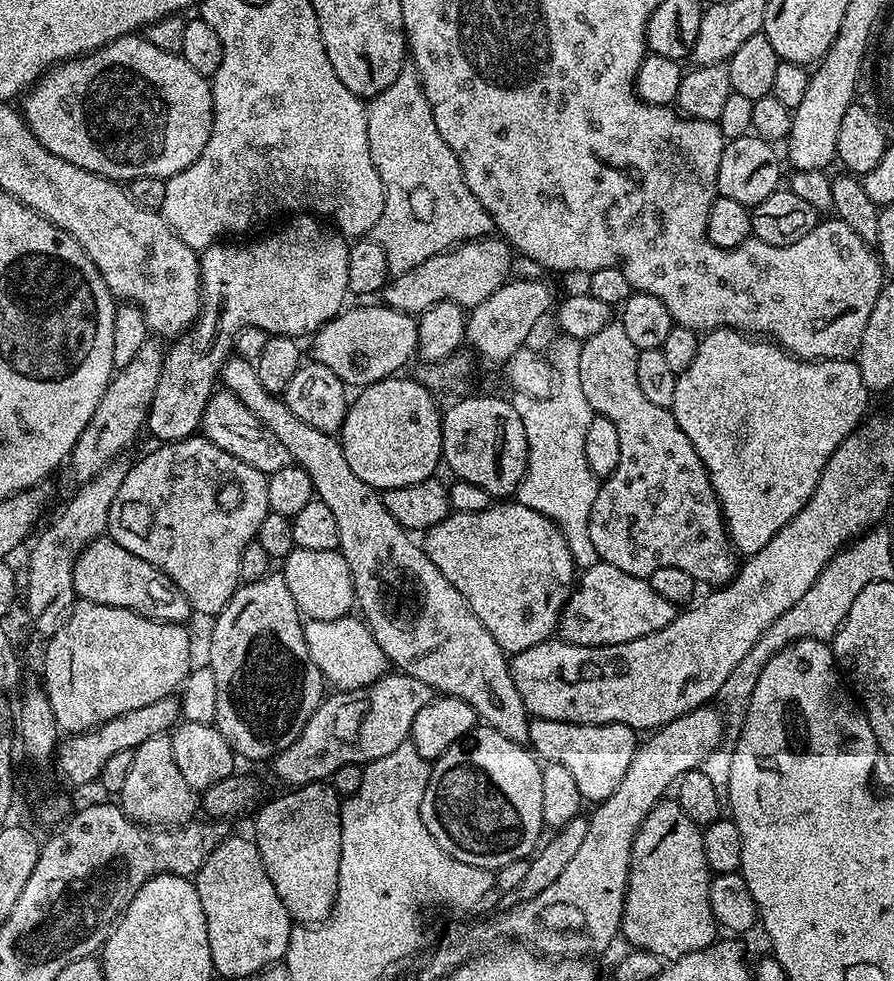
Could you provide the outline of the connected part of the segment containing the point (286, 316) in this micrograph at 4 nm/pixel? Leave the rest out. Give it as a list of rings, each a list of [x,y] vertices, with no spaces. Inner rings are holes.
[[[296,214],[285,228],[280,228],[277,232],[272,232],[269,236],[264,236],[261,240],[252,240],[249,244],[224,244],[228,242],[217,242],[211,244],[209,248],[203,249],[199,253],[200,257],[200,313],[196,315],[196,322],[184,333],[171,341],[172,349],[169,347],[164,354],[164,365],[162,366],[162,378],[158,378],[158,386],[154,390],[154,398],[150,402],[150,410],[146,421],[147,431],[152,431],[157,436],[157,441],[171,442],[174,440],[185,440],[188,436],[197,435],[202,414],[206,410],[206,402],[210,402],[214,389],[218,384],[218,377],[226,361],[233,355],[236,336],[246,326],[258,326],[266,330],[269,336],[291,336],[293,338],[311,337],[326,322],[333,320],[336,315],[345,307],[349,299],[348,279],[346,278],[346,262],[348,261],[349,241],[341,236],[335,227],[321,222],[312,214]]]

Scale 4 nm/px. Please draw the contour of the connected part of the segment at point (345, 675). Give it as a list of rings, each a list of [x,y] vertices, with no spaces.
[[[349,614],[333,620],[305,619],[304,637],[306,638],[306,650],[310,650],[310,658],[314,662],[314,666],[318,666],[321,676],[333,689],[349,692],[355,688],[370,686],[376,680],[381,680],[383,676],[387,676],[390,671],[390,665],[382,646],[378,646],[374,634],[359,615]]]

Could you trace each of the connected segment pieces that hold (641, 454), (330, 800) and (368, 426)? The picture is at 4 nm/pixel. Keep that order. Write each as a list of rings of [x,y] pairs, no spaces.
[[[620,323],[607,324],[594,338],[581,343],[578,374],[582,394],[586,394],[593,413],[610,418],[614,430],[618,430],[618,466],[603,477],[598,498],[594,498],[594,506],[590,506],[588,529],[597,557],[605,564],[618,566],[618,570],[626,570],[631,576],[651,578],[654,570],[674,566],[674,570],[682,570],[690,574],[693,581],[700,583],[701,580],[707,586],[729,584],[736,577],[738,556],[728,538],[724,511],[720,509],[708,471],[671,411],[654,406],[654,402],[643,396],[638,386],[638,352]]]
[[[327,783],[305,784],[293,787],[285,796],[272,800],[269,804],[261,803],[256,816],[256,833],[254,839],[262,854],[266,874],[274,882],[282,906],[292,915],[293,921],[301,925],[320,924],[332,914],[332,907],[338,894],[338,866],[342,858],[342,826],[340,825],[341,797],[336,797]]]
[[[404,374],[388,377],[373,384],[361,387],[349,403],[344,424],[340,427],[338,439],[346,454],[346,462],[350,462],[350,470],[362,478],[372,488],[383,490],[410,486],[423,480],[431,480],[437,475],[436,467],[441,467],[440,451],[440,417],[441,409],[436,409],[437,397],[424,388],[414,378],[408,380]]]

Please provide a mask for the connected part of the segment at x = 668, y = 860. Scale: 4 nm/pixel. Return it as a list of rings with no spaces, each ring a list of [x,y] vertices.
[[[665,798],[656,804],[650,810],[650,814],[642,822],[642,826],[638,830],[638,834],[634,838],[634,846],[630,854],[630,870],[628,871],[628,889],[626,890],[626,898],[624,899],[624,909],[622,910],[622,918],[620,919],[620,932],[629,940],[632,948],[641,948],[650,954],[658,954],[665,962],[677,960],[679,956],[685,956],[691,952],[697,952],[708,947],[718,936],[718,925],[714,914],[710,910],[710,873],[708,871],[708,863],[706,862],[706,854],[702,846],[702,838],[704,837],[701,825],[690,822],[690,818],[686,818],[686,814],[682,814],[682,806],[678,806],[675,799]]]

